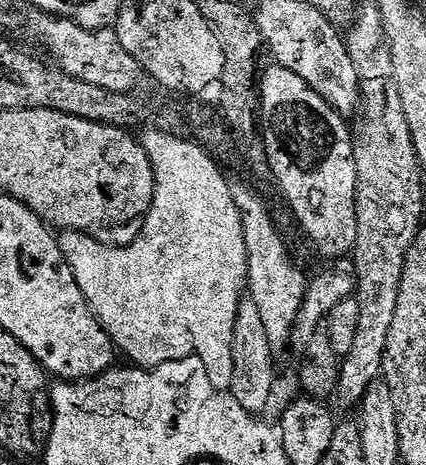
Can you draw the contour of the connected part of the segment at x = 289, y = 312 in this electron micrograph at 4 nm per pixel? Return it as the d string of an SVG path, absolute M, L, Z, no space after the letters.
M238 183L232 184L231 194L243 213L250 304L261 315L262 325L272 344L281 347L290 339L291 332L297 329L299 312L303 306L303 299L307 296L309 281L306 276L303 278L295 270L295 265L287 254L287 245L275 230L275 221L271 218L270 211L263 206L262 199L249 186Z

